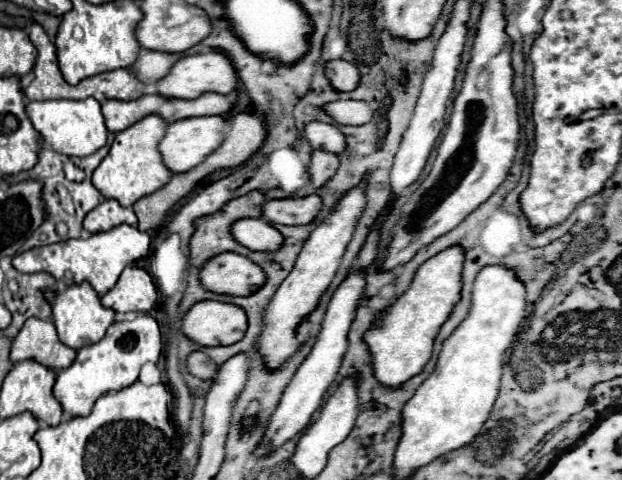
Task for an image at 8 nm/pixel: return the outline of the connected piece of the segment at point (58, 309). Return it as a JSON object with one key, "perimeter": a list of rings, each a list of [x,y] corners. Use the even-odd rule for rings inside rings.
{"perimeter":[[[84,281],[80,285],[68,285],[64,289],[58,289],[58,291],[42,291],[42,297],[50,303],[50,309],[52,309],[52,323],[56,325],[56,331],[58,331],[58,337],[64,345],[72,347],[72,349],[80,349],[84,345],[90,345],[90,343],[96,343],[104,337],[106,329],[110,327],[110,323],[114,321],[114,311],[112,309],[106,309],[102,307],[100,303],[100,297],[98,293]]]}

